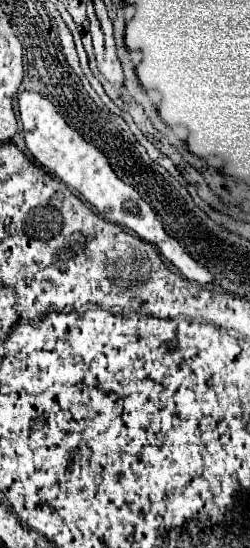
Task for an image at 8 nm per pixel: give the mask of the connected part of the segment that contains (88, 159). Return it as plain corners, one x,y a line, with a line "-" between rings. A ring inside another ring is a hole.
24,91
18,95
18,111
20,111
22,127
24,127
26,147
34,155
34,159
40,167
44,167
50,175
58,177
70,189
80,193
92,207
96,207
100,217
104,217
116,225
122,225
124,229
134,231
140,239
144,239
144,241
152,243
156,249
160,249
160,255
170,265
174,265
188,281
198,283
198,285
206,285
208,281
212,281
212,275
208,273
208,269
198,265
190,255
186,255
186,251
180,247
180,243
164,231
156,213
141,195
133,187
126,185
110,169
106,155
102,151
98,151
92,143
84,141
80,137
80,133
74,133
74,129
62,119
62,115
56,111
56,107
46,97

